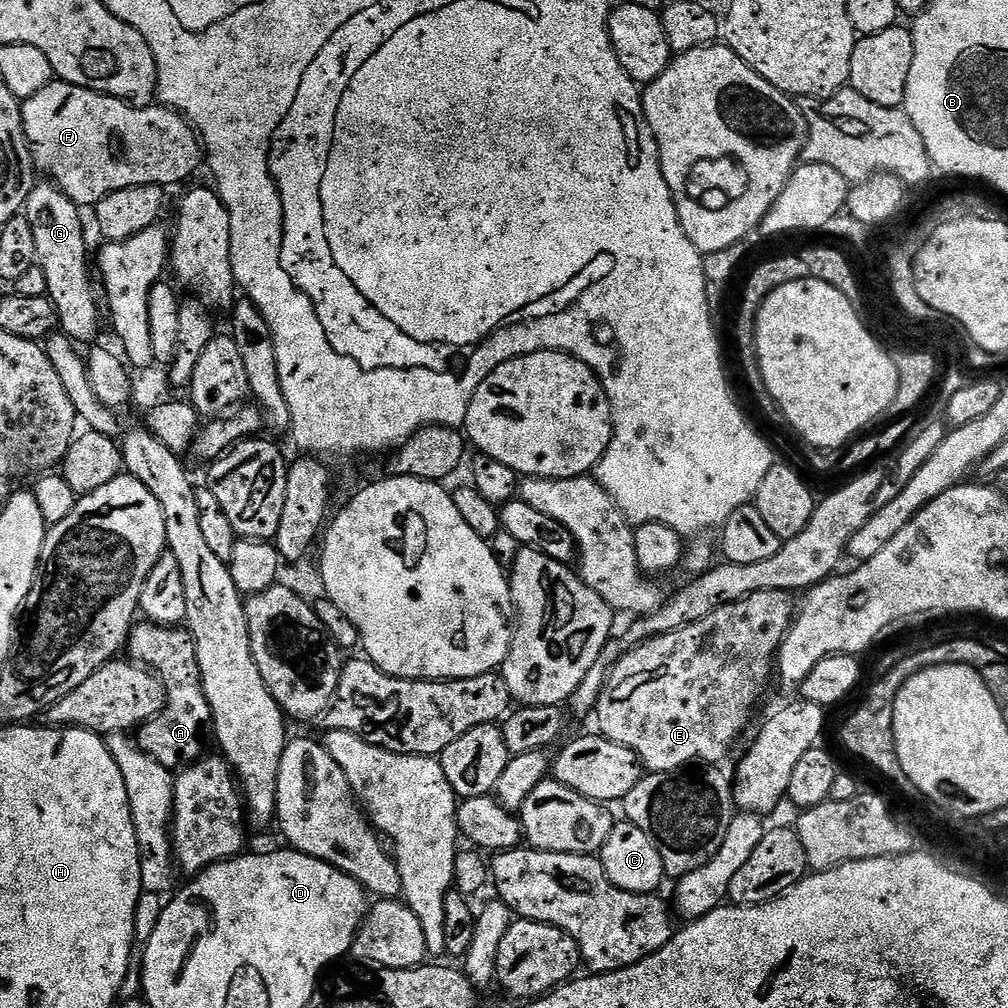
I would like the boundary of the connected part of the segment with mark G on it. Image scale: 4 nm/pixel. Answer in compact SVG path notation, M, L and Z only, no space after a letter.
M38 182L32 187L31 194L28 195L26 215L34 230L36 262L46 278L46 295L51 300L60 319L59 331L73 338L85 336L86 339L92 340L100 328L100 310L102 314L102 308L101 305L100 308L96 305L96 296L92 293L94 272L93 269L92 272L88 269L88 240L84 237L84 220L80 217L80 212L82 212L81 205L75 204L62 189L52 182Z

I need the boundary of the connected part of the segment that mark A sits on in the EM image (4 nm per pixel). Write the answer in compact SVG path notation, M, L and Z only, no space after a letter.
M136 622L128 634L126 652L135 663L151 668L168 691L168 703L164 705L164 711L159 712L153 720L139 725L138 743L145 757L157 760L169 770L179 770L201 759L205 755L204 747L208 740L210 744L213 739L214 721L210 702L202 686L200 663L192 633L176 626Z

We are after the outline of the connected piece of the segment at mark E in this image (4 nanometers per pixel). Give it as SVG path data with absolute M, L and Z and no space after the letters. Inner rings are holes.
M763 588L760 592L752 592L746 598L738 602L730 602L726 606L718 606L706 618L686 626L682 630L674 630L670 634L655 636L653 640L647 640L644 644L639 644L636 648L631 648L624 657L617 662L612 671L608 673L608 681L604 684L602 694L596 703L594 719L600 723L599 735L605 736L610 742L618 742L630 750L636 752L636 756L641 765L648 772L678 772L697 762L706 764L716 764L731 750L736 744L736 739L748 728L748 723L752 720L752 715L756 712L756 707L760 704L760 699L768 692L772 680L774 684L774 673L778 668L778 657L780 647L786 638L786 634L792 629L793 619L798 611L797 605L792 604L793 593L783 592L777 588Z

